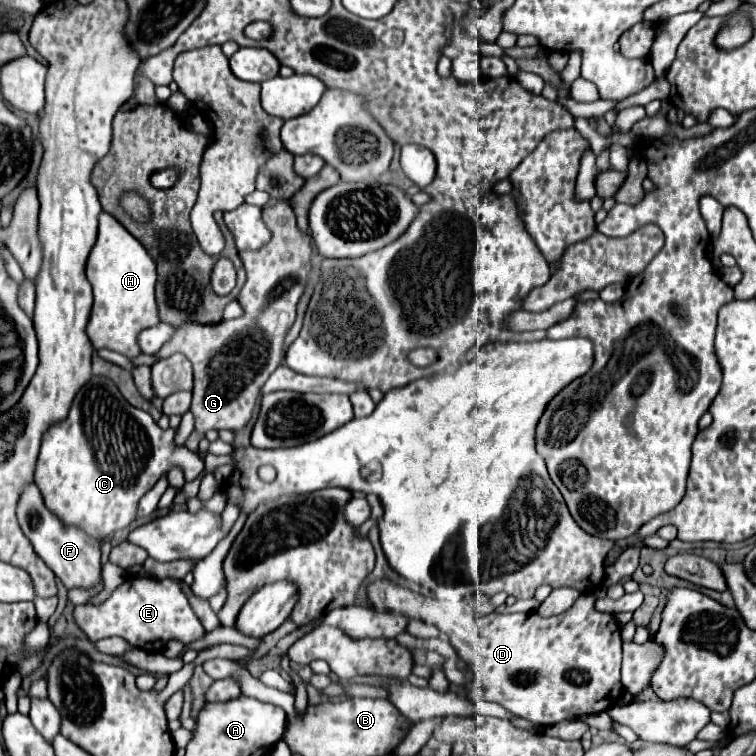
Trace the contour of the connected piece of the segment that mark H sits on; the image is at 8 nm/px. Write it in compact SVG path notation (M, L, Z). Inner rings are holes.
M101 212L99 232L95 248L87 258L87 280L93 286L93 308L91 320L87 322L87 336L95 350L109 348L127 358L141 354L137 346L137 334L143 328L155 326L159 322L155 304L155 262L111 214Z

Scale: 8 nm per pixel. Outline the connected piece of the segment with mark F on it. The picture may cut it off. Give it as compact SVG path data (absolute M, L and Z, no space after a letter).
M29 484L19 500L19 508L17 508L17 518L21 524L23 534L31 540L35 552L45 560L45 564L55 572L57 578L61 578L61 582L65 584L67 590L71 588L93 588L101 582L101 550L99 550L99 542L91 536L87 536L85 532L81 532L79 528L71 528L65 526L57 516L53 516L45 504L43 498L39 494L39 488L35 484Z

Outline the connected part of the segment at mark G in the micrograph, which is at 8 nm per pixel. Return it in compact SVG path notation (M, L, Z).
M283 202L265 206L263 222L271 232L271 240L259 250L239 252L247 272L247 282L237 296L243 316L211 326L181 324L155 354L165 358L181 352L193 364L191 412L195 416L195 430L201 434L211 428L239 430L251 420L259 388L283 360L283 340L295 322L295 308L307 286L311 236L297 228L291 206Z

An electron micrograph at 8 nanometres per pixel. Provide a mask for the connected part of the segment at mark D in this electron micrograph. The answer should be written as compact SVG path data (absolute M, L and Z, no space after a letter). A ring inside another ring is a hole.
M385 578L369 584L367 600L373 606L373 610L399 612L407 618L415 618L415 620L421 620L425 624L433 624L435 628L439 628L447 636L447 640L451 642L451 646L455 648L459 658L467 664L473 674L477 674L474 679L483 684L485 700L497 702L503 708L511 710L513 714L517 714L525 720L531 720L535 724L541 724L545 728L545 726L553 726L553 724L569 720L569 718L605 712L623 694L621 626L619 626L615 614L595 610L593 594L581 594L577 598L577 602L567 612L563 612L559 616L549 616L549 618L543 618L537 612L527 612L527 614L491 612L487 616L477 616L475 608L464 602L465 597L477 592L477 588L471 584L437 584L435 590L429 590L427 586L421 586L407 578L403 578L403 580L409 582L407 588L401 588L399 584L385 580ZM456 600L462 601L459 606L457 606Z

